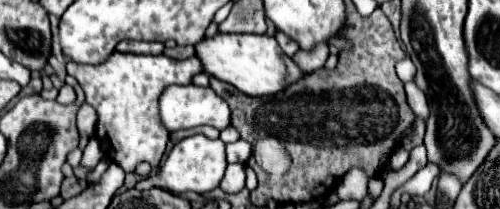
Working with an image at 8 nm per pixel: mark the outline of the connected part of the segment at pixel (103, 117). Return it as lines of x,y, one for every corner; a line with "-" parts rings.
114,52
98,66
82,66
68,62
68,74
78,80
86,92
86,102
98,112
96,136
106,156
124,172
134,172
138,164
148,162
158,168
168,144
168,132
158,122
158,98
170,84
190,84
196,74
204,72
200,58
174,60
164,54
140,56

